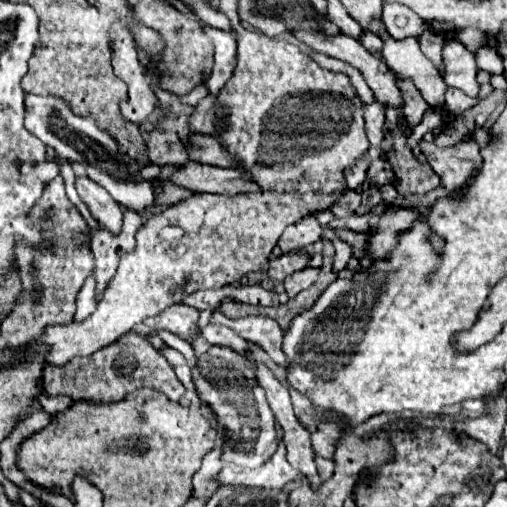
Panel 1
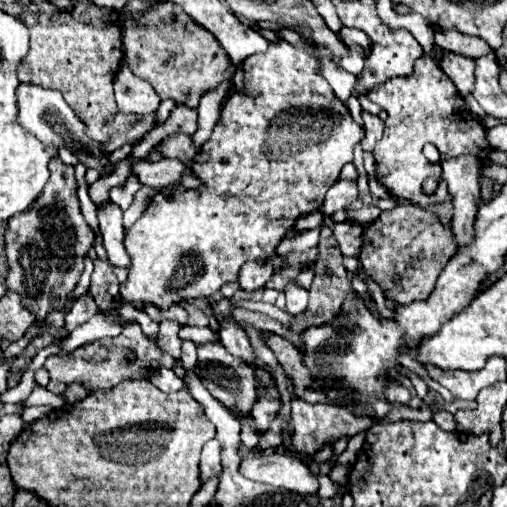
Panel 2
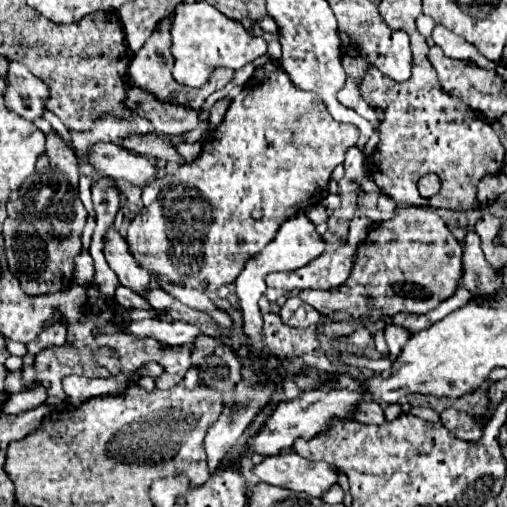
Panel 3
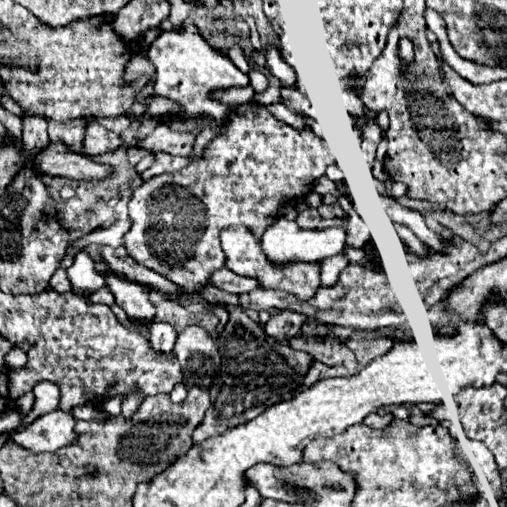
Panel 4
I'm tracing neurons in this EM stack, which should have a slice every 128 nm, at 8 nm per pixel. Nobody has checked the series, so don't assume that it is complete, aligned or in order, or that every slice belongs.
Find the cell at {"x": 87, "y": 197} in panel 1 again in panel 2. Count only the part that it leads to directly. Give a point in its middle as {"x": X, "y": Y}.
{"x": 112, "y": 230}

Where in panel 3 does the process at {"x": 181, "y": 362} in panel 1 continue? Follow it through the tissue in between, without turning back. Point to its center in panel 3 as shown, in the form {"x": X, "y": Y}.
{"x": 268, "y": 506}

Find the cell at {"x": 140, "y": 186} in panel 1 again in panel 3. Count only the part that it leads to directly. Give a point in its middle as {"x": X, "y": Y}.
{"x": 27, "y": 96}

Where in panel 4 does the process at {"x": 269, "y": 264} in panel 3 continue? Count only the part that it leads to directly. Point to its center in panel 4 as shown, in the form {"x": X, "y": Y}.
{"x": 285, "y": 242}

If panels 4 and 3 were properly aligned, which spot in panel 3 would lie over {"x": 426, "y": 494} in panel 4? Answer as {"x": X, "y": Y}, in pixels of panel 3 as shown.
{"x": 428, "y": 493}

